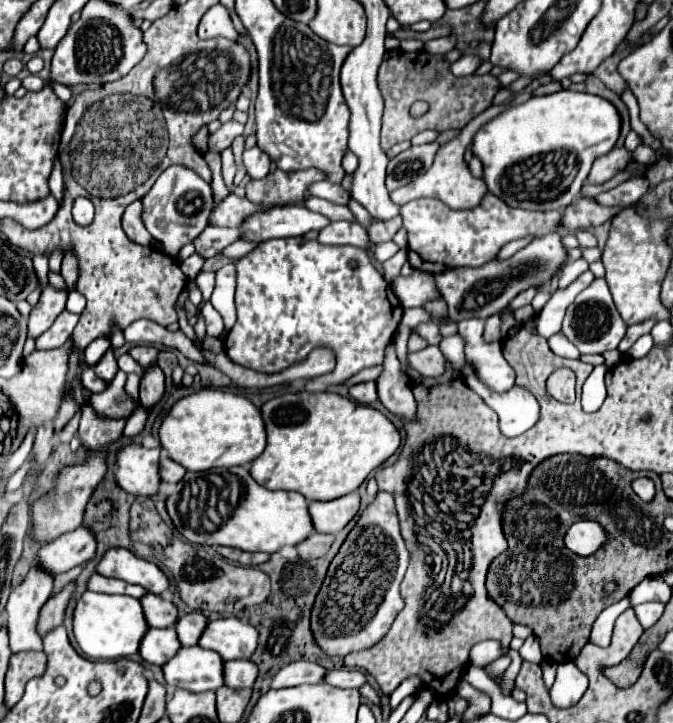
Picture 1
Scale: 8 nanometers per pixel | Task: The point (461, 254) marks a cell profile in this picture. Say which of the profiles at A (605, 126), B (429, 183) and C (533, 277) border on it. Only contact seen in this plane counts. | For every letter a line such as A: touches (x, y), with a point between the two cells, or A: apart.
A: touches (522, 208)
B: touches (445, 203)
C: touches (463, 266)

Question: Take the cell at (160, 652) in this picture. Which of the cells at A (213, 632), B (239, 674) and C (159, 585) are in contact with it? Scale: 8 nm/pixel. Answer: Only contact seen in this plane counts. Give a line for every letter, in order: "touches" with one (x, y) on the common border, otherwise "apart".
A: apart
B: apart
C: apart

